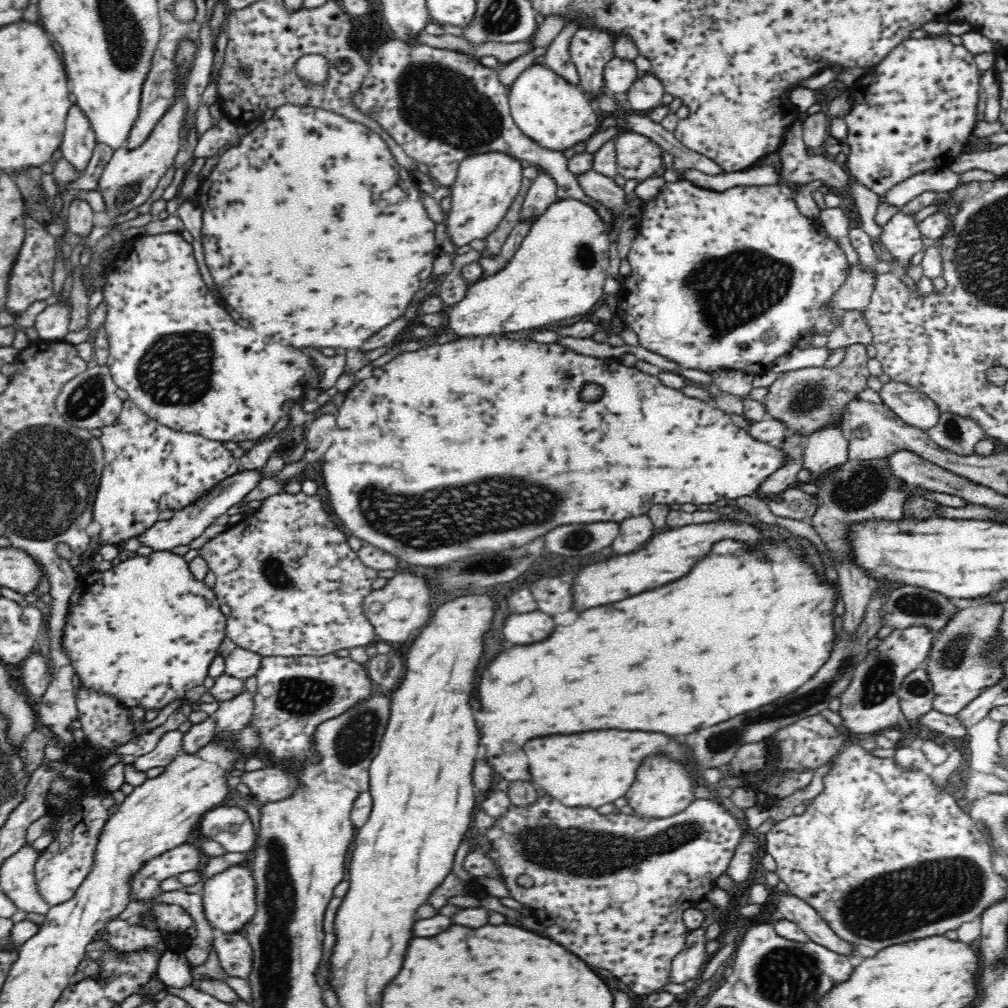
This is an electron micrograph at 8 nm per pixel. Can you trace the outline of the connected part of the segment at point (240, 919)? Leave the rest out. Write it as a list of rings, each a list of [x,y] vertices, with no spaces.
[[[234,865],[206,878],[201,889],[204,917],[212,930],[223,934],[242,933],[256,910],[256,885],[254,885],[253,872],[250,872],[246,866]]]

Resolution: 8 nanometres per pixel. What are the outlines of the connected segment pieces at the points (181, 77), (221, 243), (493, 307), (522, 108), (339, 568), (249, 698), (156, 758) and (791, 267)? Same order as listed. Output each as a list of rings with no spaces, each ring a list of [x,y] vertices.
[[[185,37],[176,50],[174,58],[174,83],[176,83],[176,96],[172,100],[171,108],[162,116],[146,142],[135,149],[126,149],[124,146],[113,152],[110,162],[104,167],[104,170],[98,180],[98,191],[104,201],[104,212],[109,216],[112,222],[121,214],[127,214],[133,208],[138,208],[152,196],[160,178],[164,176],[169,166],[174,163],[174,157],[179,151],[182,136],[184,136],[185,116],[187,114],[187,101],[184,90],[188,83],[188,77],[193,70],[196,60],[196,53],[199,45],[196,41]]]
[[[286,104],[271,112],[266,122],[255,123],[249,132],[240,137],[238,144],[219,156],[211,174],[199,183],[194,201],[202,209],[202,242],[208,270],[226,302],[254,326],[254,332],[263,337],[296,348],[316,348],[327,352],[333,348],[344,348],[354,351],[405,312],[418,288],[433,276],[432,264],[440,253],[436,245],[437,224],[430,218],[421,201],[420,189],[412,171],[402,168],[380,135],[365,124],[352,122],[320,108]]]
[[[560,199],[554,201],[544,214],[532,225],[530,232],[521,242],[518,251],[503,269],[491,277],[484,277],[467,286],[464,299],[451,309],[445,309],[448,320],[446,331],[435,333],[458,334],[458,336],[485,337],[493,334],[508,334],[520,330],[553,328],[564,318],[576,314],[593,313],[604,301],[604,284],[608,277],[610,239],[600,215],[594,207],[582,201]]]
[[[532,63],[519,74],[508,89],[514,123],[539,146],[549,150],[566,150],[597,133],[600,124],[590,99],[580,86],[570,84],[549,66]]]
[[[303,492],[299,494],[279,493],[275,496],[268,496],[264,501],[260,502],[254,513],[246,513],[242,520],[235,525],[229,525],[227,529],[212,538],[205,546],[199,550],[199,555],[206,560],[209,570],[216,575],[216,586],[213,592],[216,594],[217,600],[226,610],[226,636],[236,644],[237,647],[254,651],[254,653],[265,656],[326,656],[334,653],[342,648],[356,648],[356,646],[368,647],[375,642],[376,634],[374,627],[367,620],[367,616],[363,611],[363,603],[366,596],[373,592],[372,582],[378,575],[378,570],[366,566],[359,558],[348,543],[346,534],[338,528],[338,524],[334,524],[332,515],[328,514],[324,500],[318,496],[307,496]]]
[[[244,690],[234,698],[220,701],[218,710],[212,714],[216,723],[216,734],[223,731],[240,731],[251,722],[253,716],[253,696]]]
[[[178,730],[166,732],[158,741],[156,748],[147,755],[139,756],[133,763],[134,768],[146,772],[150,768],[157,766],[168,766],[171,760],[174,760],[183,752],[183,738],[186,734]]]
[[[684,178],[666,183],[654,200],[645,203],[639,217],[636,238],[631,243],[632,250],[627,257],[630,273],[622,278],[619,294],[616,296],[618,304],[616,308],[626,326],[636,333],[639,346],[675,362],[679,372],[692,368],[710,374],[722,369],[742,371],[753,376],[764,373],[774,365],[774,360],[778,356],[796,347],[798,338],[802,338],[808,330],[815,330],[817,334],[833,331],[845,312],[838,308],[830,309],[828,302],[844,282],[844,270],[848,266],[846,256],[843,250],[836,247],[836,238],[828,239],[821,236],[816,222],[798,211],[794,194],[788,186],[779,184],[735,186],[718,192],[699,187]]]

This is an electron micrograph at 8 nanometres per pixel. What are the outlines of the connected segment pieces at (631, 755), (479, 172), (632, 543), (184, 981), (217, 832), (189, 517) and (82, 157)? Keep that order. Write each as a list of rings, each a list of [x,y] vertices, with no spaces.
[[[604,730],[604,732],[584,732],[584,734],[570,734],[570,736],[546,736],[546,738],[538,738],[538,740],[530,740],[530,742],[526,744],[526,748],[524,748],[524,752],[528,754],[528,762],[530,762],[530,772],[532,772],[532,776],[534,776],[533,782],[536,782],[536,784],[540,784],[540,786],[542,786],[542,790],[546,790],[546,792],[548,792],[550,796],[554,796],[556,800],[560,800],[560,802],[566,805],[567,807],[588,807],[588,808],[597,809],[597,808],[600,808],[600,806],[604,806],[604,804],[608,804],[608,802],[614,802],[614,800],[618,800],[618,798],[622,798],[622,796],[624,796],[624,794],[628,792],[628,788],[630,788],[630,784],[634,782],[634,778],[636,778],[636,770],[638,770],[638,766],[642,764],[642,760],[644,760],[646,756],[652,756],[652,754],[660,754],[660,752],[662,752],[662,754],[666,754],[668,758],[674,758],[674,760],[676,760],[676,763],[680,763],[680,765],[682,765],[682,767],[686,769],[686,773],[688,773],[688,777],[690,777],[690,781],[692,781],[692,784],[694,785],[700,784],[700,783],[697,783],[698,772],[701,769],[704,769],[704,772],[706,770],[706,768],[701,768],[701,766],[697,764],[697,760],[696,762],[692,762],[692,760],[695,760],[695,758],[692,758],[692,752],[690,752],[690,748],[688,748],[688,744],[684,744],[684,742],[678,742],[678,740],[674,738],[674,736],[666,736],[666,734],[658,734],[658,732],[626,732],[626,730],[624,730],[624,732],[620,732],[620,730]]]
[[[495,150],[467,156],[464,160],[461,160],[454,184],[451,186],[451,208],[446,213],[447,218],[445,222],[446,233],[456,248],[470,244],[473,240],[485,239],[491,232],[497,229],[497,226],[502,222],[508,209],[512,206],[514,198],[518,196],[521,189],[522,170],[520,160],[505,152],[496,152]]]
[[[648,516],[628,518],[628,520],[620,522],[620,534],[612,542],[609,550],[618,552],[618,554],[630,554],[638,546],[642,548],[642,544],[648,542],[652,536],[654,536],[654,526]]]
[[[183,948],[172,949],[160,958],[157,974],[164,985],[182,988],[192,985],[191,964],[186,959]]]
[[[222,804],[205,812],[198,824],[197,834],[221,844],[228,853],[249,853],[257,843],[246,809],[235,805]]]
[[[263,468],[257,470],[240,470],[237,474],[222,480],[216,484],[202,499],[177,510],[171,520],[160,520],[152,528],[148,528],[144,534],[137,536],[143,546],[149,546],[154,551],[172,551],[179,546],[190,545],[190,543],[200,538],[208,528],[215,524],[218,518],[227,514],[227,510],[232,506],[244,502],[256,486],[260,486],[262,480],[266,480],[263,475]]]
[[[72,105],[70,112],[68,112],[68,118],[66,118],[66,128],[61,144],[63,158],[73,165],[74,171],[76,171],[76,177],[72,181],[77,181],[85,173],[96,143],[97,139],[94,129],[91,127],[91,122],[78,106]]]

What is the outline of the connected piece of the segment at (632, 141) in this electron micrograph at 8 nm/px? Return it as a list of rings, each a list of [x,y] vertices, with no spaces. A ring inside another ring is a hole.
[[[632,130],[619,133],[615,142],[617,174],[639,183],[660,175],[664,169],[662,148],[650,137]]]

